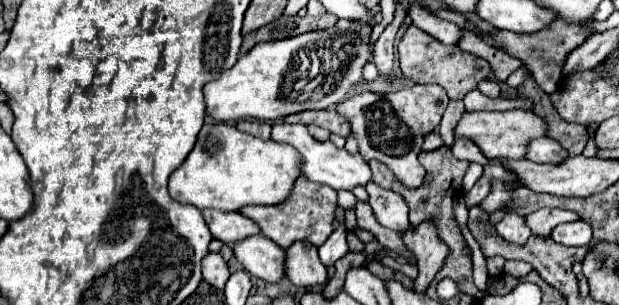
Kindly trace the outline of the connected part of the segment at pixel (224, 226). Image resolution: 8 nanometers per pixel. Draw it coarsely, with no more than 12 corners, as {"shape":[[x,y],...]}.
{"shape":[[203,210],[213,238],[229,244],[261,232],[243,214]]}

